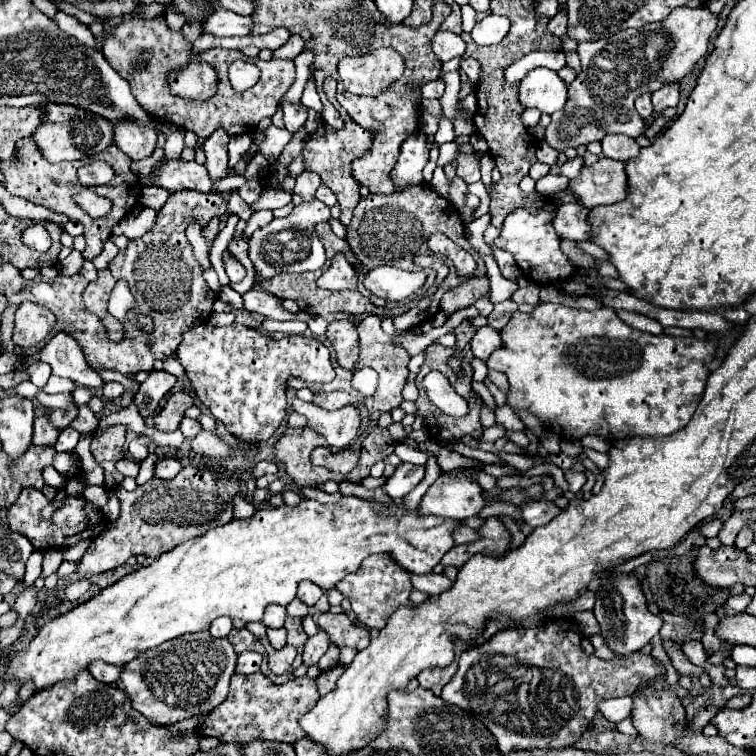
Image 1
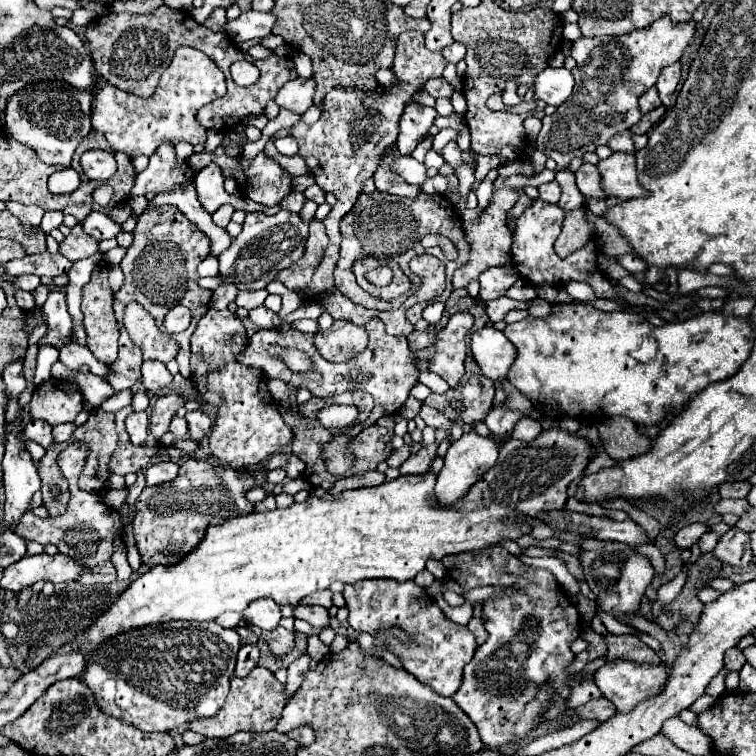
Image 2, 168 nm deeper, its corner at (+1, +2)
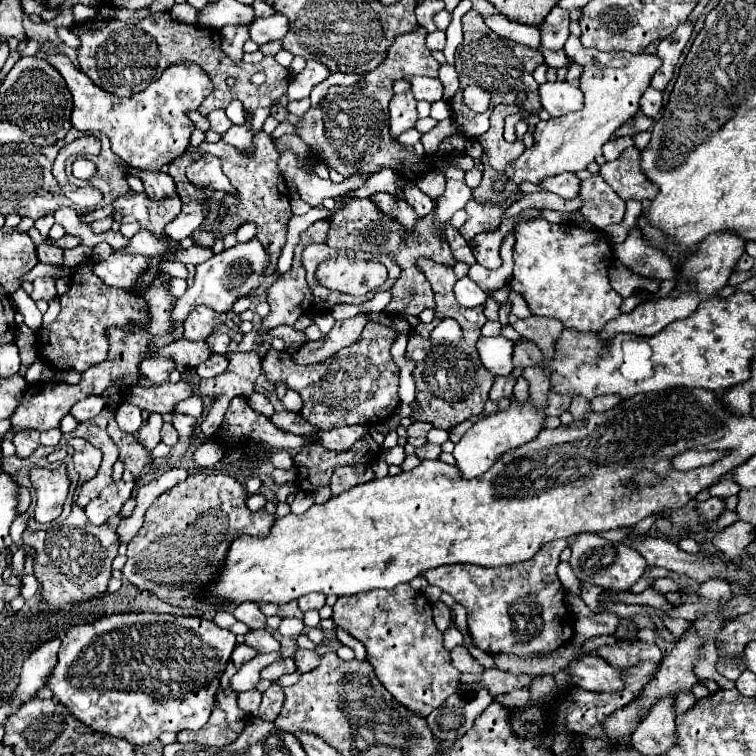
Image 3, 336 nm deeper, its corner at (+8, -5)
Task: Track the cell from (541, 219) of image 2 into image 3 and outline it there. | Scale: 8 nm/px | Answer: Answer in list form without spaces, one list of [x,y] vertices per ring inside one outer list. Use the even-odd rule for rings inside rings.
[[[544,218],[526,220],[516,226],[516,244],[514,244],[514,276],[510,288],[518,292],[532,314],[556,318],[564,328],[574,328],[578,332],[598,332],[612,318],[620,316],[622,296],[612,290],[608,282],[608,270],[612,264],[612,248],[604,232],[584,230],[578,224],[550,224]]]

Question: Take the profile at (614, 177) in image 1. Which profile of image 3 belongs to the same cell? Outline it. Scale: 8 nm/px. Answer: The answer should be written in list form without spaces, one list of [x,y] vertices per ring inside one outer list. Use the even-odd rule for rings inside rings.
[[[636,146],[624,150],[618,160],[606,162],[600,166],[600,176],[606,184],[622,198],[634,198],[634,200],[652,200],[658,194],[658,188],[654,182],[646,178],[646,174],[640,168],[640,150]]]

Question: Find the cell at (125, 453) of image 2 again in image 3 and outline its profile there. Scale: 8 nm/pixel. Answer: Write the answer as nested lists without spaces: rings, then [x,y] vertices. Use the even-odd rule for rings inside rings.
[[[110,420],[108,434],[116,442],[116,446],[120,450],[120,460],[124,460],[126,470],[130,470],[134,476],[138,476],[142,472],[144,464],[150,460],[150,454],[144,452],[144,446],[132,434],[122,432],[116,424],[116,420]]]

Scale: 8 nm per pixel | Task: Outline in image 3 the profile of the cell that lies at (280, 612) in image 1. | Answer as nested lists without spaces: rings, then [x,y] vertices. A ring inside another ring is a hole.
[[[242,602],[240,606],[236,606],[236,608],[232,610],[232,614],[234,614],[240,622],[248,624],[252,630],[266,626],[266,618],[264,618],[264,614],[260,612],[260,608],[258,608],[256,602]]]

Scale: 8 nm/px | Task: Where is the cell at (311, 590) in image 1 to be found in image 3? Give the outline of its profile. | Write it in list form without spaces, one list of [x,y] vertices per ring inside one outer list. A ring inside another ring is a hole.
[[[310,593],[308,596],[302,596],[298,600],[300,608],[306,612],[306,610],[320,610],[324,604],[326,604],[326,596],[321,593]]]

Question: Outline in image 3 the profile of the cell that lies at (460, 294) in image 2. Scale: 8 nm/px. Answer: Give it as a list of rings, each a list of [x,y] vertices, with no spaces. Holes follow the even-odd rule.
[[[420,258],[420,266],[426,272],[426,278],[430,280],[435,294],[434,324],[438,324],[442,318],[454,318],[462,328],[462,338],[456,344],[448,344],[446,350],[434,350],[434,352],[424,350],[422,356],[406,356],[406,358],[414,360],[416,364],[412,370],[412,378],[416,384],[416,404],[422,408],[422,420],[434,424],[436,428],[450,430],[484,410],[484,402],[488,400],[488,392],[494,384],[494,376],[484,368],[476,352],[476,342],[480,338],[480,328],[486,324],[486,316],[484,316],[484,306],[474,306],[474,308],[458,306],[453,292],[458,279],[450,266],[436,264],[432,260],[428,262],[424,258]]]

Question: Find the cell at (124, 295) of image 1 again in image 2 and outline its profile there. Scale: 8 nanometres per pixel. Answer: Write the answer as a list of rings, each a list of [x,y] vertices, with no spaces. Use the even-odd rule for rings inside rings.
[[[111,265],[109,267],[109,287],[113,293],[117,293],[117,289],[123,285],[125,277],[123,277],[123,271],[119,265]]]

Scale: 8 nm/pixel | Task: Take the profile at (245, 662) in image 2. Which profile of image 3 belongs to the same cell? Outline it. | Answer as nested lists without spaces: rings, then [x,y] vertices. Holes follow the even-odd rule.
[[[238,644],[238,646],[234,648],[230,660],[228,660],[228,666],[226,666],[226,670],[224,670],[224,676],[220,678],[220,688],[228,688],[228,680],[230,680],[248,660],[252,660],[256,654],[258,654],[256,648],[252,648],[252,646],[248,646],[248,644]]]

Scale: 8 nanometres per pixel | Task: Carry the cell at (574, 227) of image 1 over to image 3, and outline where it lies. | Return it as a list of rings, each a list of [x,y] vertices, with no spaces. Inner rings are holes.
[[[560,174],[560,176],[554,176],[552,180],[544,180],[542,188],[558,194],[560,198],[572,200],[580,192],[580,178],[576,174]]]

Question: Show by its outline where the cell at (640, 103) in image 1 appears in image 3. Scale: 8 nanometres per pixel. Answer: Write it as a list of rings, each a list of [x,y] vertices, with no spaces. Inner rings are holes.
[[[649,87],[644,92],[642,100],[640,100],[640,112],[644,116],[652,116],[654,118],[660,112],[660,108],[662,108],[662,92]]]

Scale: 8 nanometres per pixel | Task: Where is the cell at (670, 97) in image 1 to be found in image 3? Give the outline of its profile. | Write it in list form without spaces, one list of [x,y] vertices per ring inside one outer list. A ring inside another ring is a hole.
[[[688,20],[684,24],[680,24],[676,28],[676,32],[672,32],[668,38],[664,38],[660,44],[658,44],[658,56],[662,60],[662,66],[660,70],[654,74],[652,78],[652,88],[656,90],[664,90],[666,84],[670,82],[672,74],[674,74],[674,68],[678,64],[678,58],[686,46],[686,42],[690,40],[690,34],[692,34],[692,28],[694,24]]]

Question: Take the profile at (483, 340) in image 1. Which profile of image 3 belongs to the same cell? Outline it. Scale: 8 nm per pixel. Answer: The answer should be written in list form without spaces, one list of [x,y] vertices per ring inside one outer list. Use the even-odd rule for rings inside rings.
[[[496,336],[496,338],[480,338],[478,344],[478,354],[482,364],[494,374],[494,376],[508,376],[514,370],[512,364],[512,352],[514,352],[514,342],[504,338],[504,336]]]

